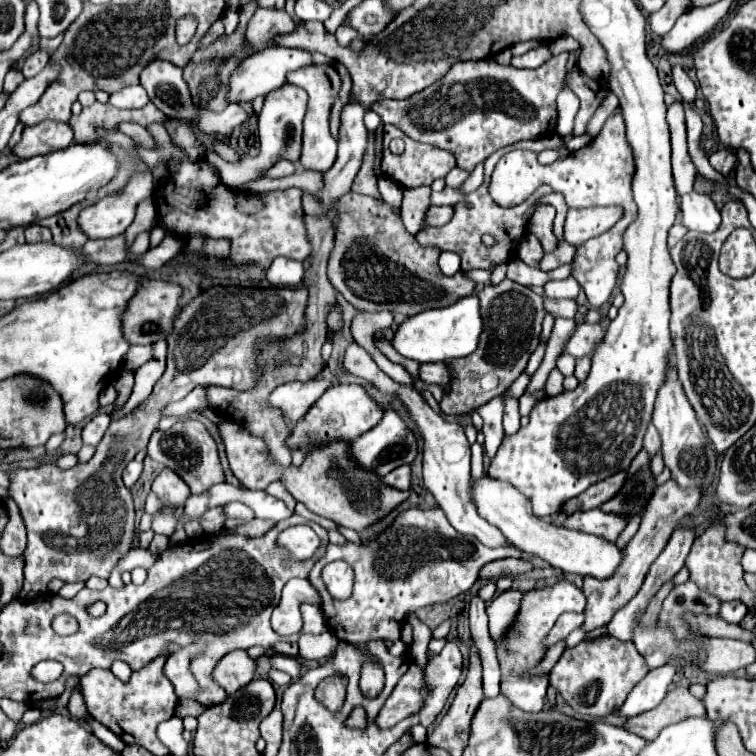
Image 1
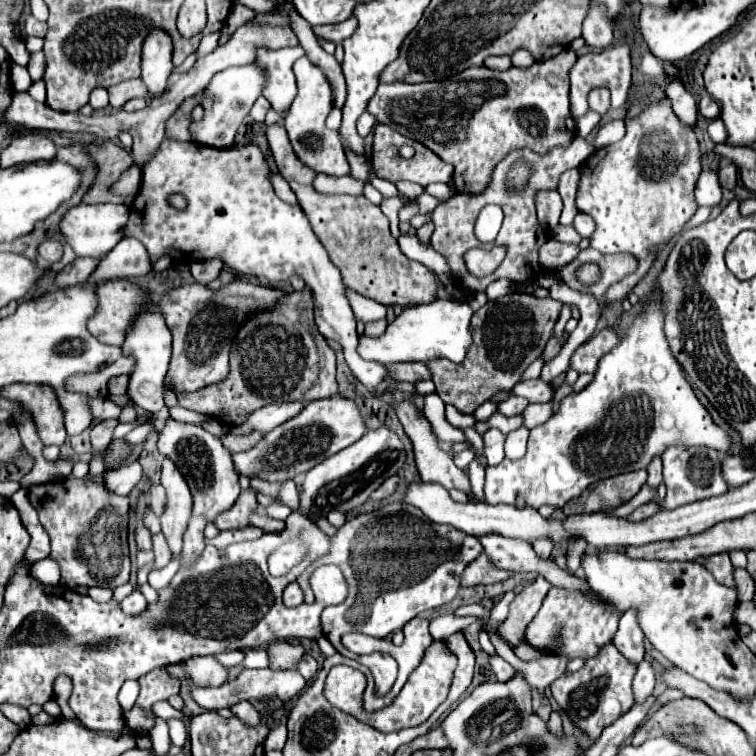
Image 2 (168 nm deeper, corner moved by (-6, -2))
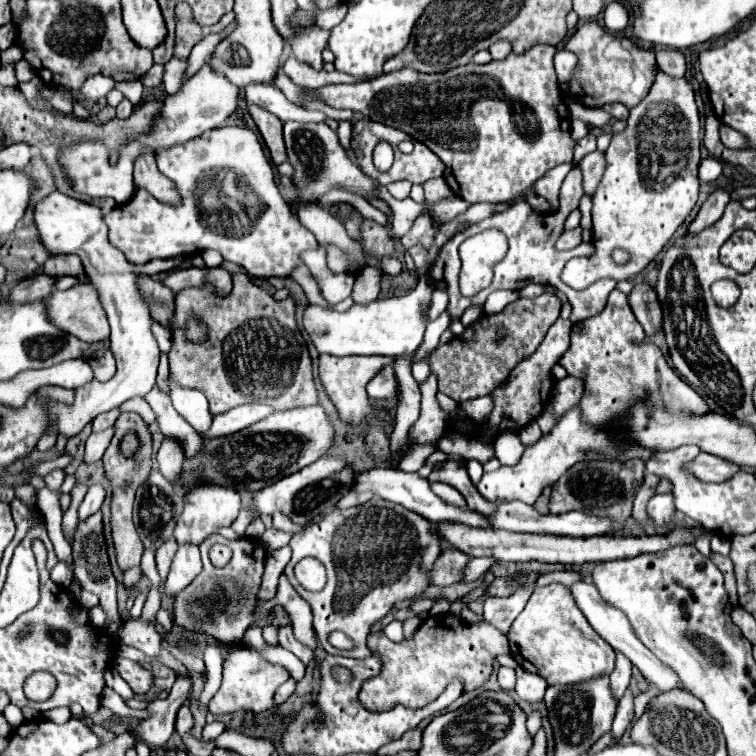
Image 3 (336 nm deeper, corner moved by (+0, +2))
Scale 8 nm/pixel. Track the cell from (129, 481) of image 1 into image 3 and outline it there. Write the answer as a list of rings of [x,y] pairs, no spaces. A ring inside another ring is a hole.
[[[92,485],[92,487],[88,489],[84,501],[82,501],[80,507],[78,507],[78,521],[88,519],[88,517],[94,515],[96,511],[100,511],[100,505],[102,505],[104,497],[106,497],[104,487],[102,487],[102,485]]]

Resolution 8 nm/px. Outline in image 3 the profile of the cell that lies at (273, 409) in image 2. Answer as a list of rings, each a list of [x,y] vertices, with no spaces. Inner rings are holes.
[[[258,403],[240,405],[236,409],[230,409],[226,413],[222,413],[222,415],[216,415],[212,419],[210,429],[204,431],[204,433],[200,433],[200,435],[204,435],[204,439],[232,435],[234,431],[242,431],[244,427],[250,427],[252,423],[268,417],[270,413],[272,413],[272,409],[268,405],[258,405]]]

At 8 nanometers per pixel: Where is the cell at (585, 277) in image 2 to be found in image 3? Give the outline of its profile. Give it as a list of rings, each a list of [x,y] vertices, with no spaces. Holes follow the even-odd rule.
[[[656,67],[656,83],[652,83],[646,99],[642,99],[634,109],[630,109],[628,127],[620,133],[612,135],[610,147],[606,151],[606,173],[592,197],[592,235],[596,253],[588,259],[571,259],[562,271],[562,281],[572,289],[583,290],[602,279],[610,277],[614,281],[624,281],[646,269],[650,261],[664,249],[664,245],[672,239],[674,231],[684,223],[692,207],[698,199],[698,179],[696,171],[700,165],[700,115],[694,101],[692,85],[682,79],[672,79],[670,75],[662,75]],[[620,247],[630,253],[630,261],[626,265],[616,265],[612,261],[612,251]]]

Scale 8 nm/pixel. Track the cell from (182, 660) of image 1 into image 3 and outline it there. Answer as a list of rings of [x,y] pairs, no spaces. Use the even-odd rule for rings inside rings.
[[[236,643],[238,647],[230,653],[230,657],[224,661],[224,673],[222,673],[222,685],[214,699],[210,701],[210,713],[212,715],[226,715],[236,711],[250,711],[250,713],[272,713],[276,709],[274,703],[274,691],[278,685],[282,685],[290,675],[286,667],[264,663],[264,657],[252,649],[244,647],[242,643]]]

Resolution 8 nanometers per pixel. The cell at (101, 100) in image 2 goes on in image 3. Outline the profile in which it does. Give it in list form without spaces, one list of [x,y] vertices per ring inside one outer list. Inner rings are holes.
[[[92,75],[92,77],[88,77],[88,79],[82,83],[82,87],[80,87],[82,95],[84,95],[86,99],[90,99],[90,101],[100,101],[100,99],[104,99],[106,93],[112,91],[112,89],[114,89],[114,81],[108,79],[108,77],[104,77],[104,75]]]

